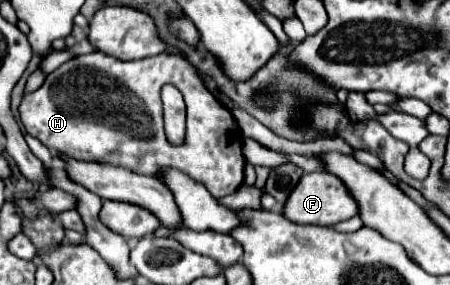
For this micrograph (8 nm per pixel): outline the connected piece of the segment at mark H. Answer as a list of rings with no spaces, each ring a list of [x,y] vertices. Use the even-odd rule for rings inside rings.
[[[93,51],[89,55],[73,57],[49,73],[37,91],[27,93],[21,99],[19,117],[25,131],[39,139],[51,153],[65,153],[77,161],[117,165],[133,173],[151,175],[157,179],[161,179],[163,169],[171,167],[189,175],[193,181],[203,183],[215,199],[235,193],[243,183],[245,157],[241,129],[231,111],[207,89],[197,67],[181,55],[159,53],[155,57],[145,57],[139,61],[119,61],[101,51]],[[165,83],[173,83],[183,93],[187,103],[187,129],[185,141],[181,145],[169,143],[163,131],[163,109],[159,93]]]

